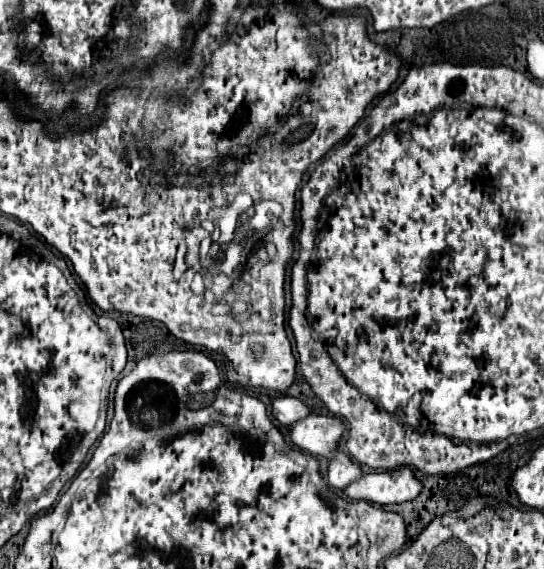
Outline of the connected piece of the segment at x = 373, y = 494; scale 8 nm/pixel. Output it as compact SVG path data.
M411 469L365 473L343 489L349 499L365 499L379 505L411 501L419 495L419 491L421 483L415 479Z

